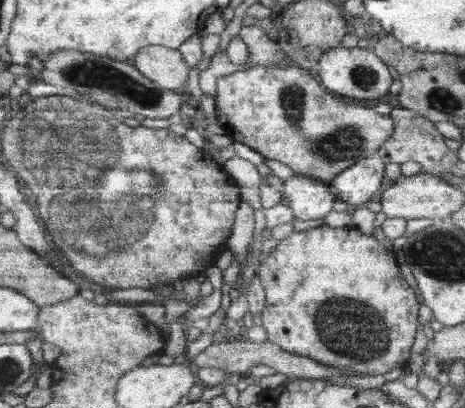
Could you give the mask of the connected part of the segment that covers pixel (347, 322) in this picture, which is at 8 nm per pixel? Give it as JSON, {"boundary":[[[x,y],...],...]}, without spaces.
{"boundary":[[[328,225],[309,228],[306,231],[293,232],[266,256],[264,263],[257,270],[258,278],[261,280],[266,299],[266,308],[262,310],[261,320],[264,330],[267,332],[268,341],[281,346],[289,353],[296,353],[303,357],[310,357],[324,365],[334,365],[340,369],[350,369],[352,376],[378,375],[390,377],[402,373],[407,360],[411,355],[416,330],[418,330],[418,309],[420,303],[416,300],[414,289],[402,276],[400,271],[400,256],[398,252],[386,249],[373,235],[362,234],[354,225],[332,228]]]}

